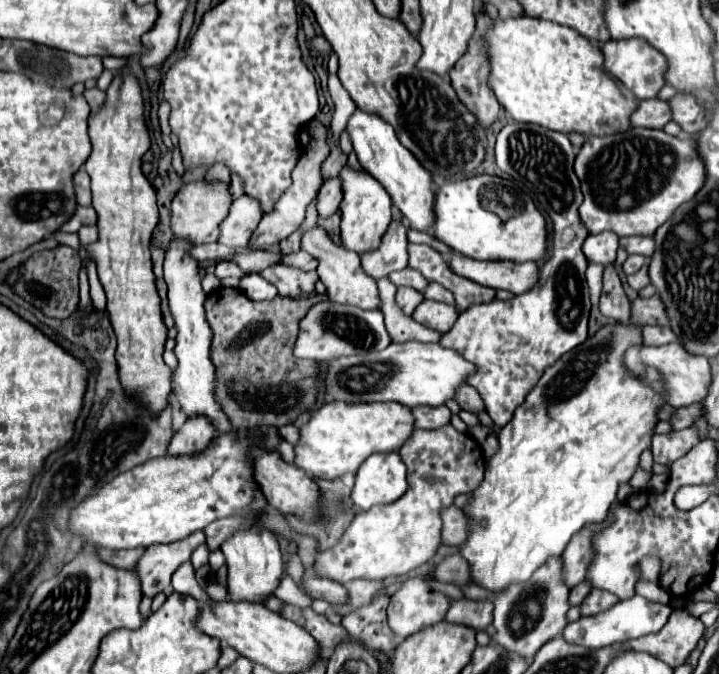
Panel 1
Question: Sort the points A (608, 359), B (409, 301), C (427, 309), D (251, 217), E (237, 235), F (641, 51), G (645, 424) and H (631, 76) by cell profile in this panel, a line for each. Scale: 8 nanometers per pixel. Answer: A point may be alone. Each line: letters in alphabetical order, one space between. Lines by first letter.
A G
B
C
D E
F H

